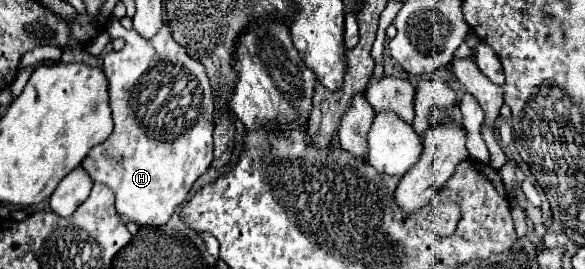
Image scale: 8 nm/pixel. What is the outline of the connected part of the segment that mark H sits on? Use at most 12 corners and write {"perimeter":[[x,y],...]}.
{"perimeter":[[165,23],[103,55],[115,129],[83,167],[159,227],[213,161],[205,67]]}

